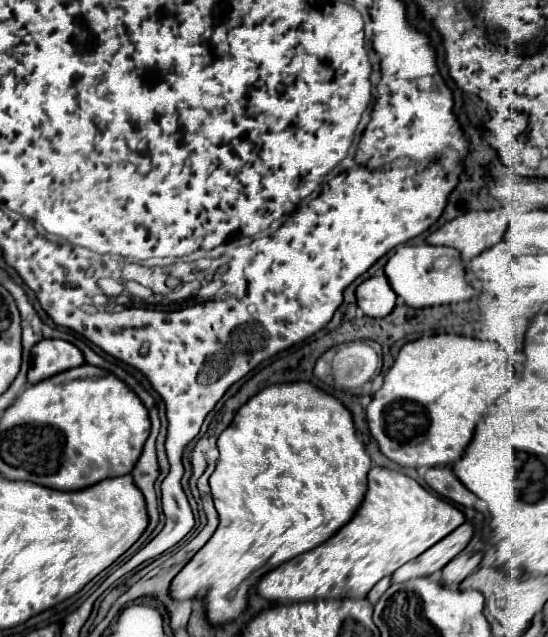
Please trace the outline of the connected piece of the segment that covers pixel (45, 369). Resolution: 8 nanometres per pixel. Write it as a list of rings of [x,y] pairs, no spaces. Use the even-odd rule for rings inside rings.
[[[42,340],[32,348],[32,364],[28,370],[28,384],[36,384],[54,374],[82,366],[82,352],[66,340]]]

